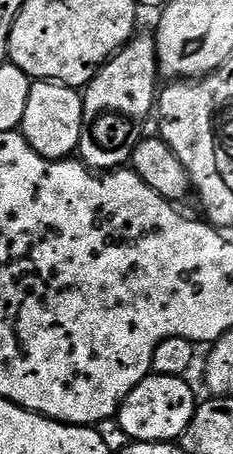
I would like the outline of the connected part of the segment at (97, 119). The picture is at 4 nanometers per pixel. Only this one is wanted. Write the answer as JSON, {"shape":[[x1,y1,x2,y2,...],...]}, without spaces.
{"shape":[[134,34,113,58,107,60,83,91,85,104,79,159,98,173,124,168,132,160,133,150,143,138,141,130,149,114,154,114,158,102,157,41,152,34,141,34]]}

